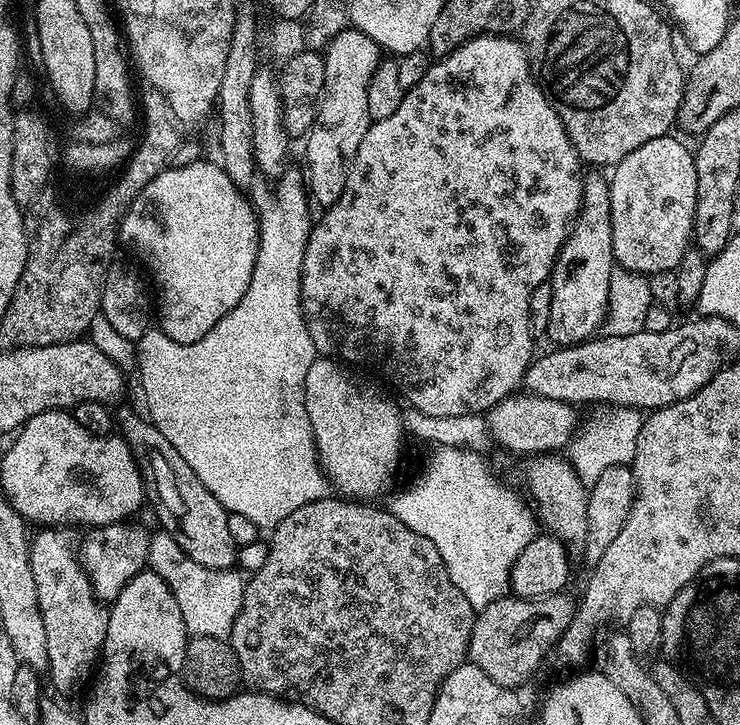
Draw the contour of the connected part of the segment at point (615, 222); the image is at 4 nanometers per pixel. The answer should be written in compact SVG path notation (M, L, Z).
M675 135L659 136L650 142L646 142L646 146L638 146L638 150L634 150L634 154L626 154L626 158L622 158L622 162L618 162L612 169L610 175L610 183L608 185L608 193L610 194L610 226L612 227L612 258L613 261L621 269L628 272L636 273L645 278L651 278L660 273L675 273L678 262L682 262L682 258L690 250L693 243L692 227L694 226L694 210L696 209L696 199L698 198L698 170L696 169L696 158L691 147L687 148L680 140L675 140Z

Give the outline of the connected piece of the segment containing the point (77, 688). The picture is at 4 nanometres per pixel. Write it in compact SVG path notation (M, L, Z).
M44 526L39 529L40 532L31 537L28 549L30 550L30 566L34 574L34 586L38 586L38 606L42 610L42 623L46 625L46 652L48 654L48 671L47 679L52 679L52 684L64 696L72 696L75 692L80 692L89 687L90 681L94 676L94 669L97 667L98 661L104 650L104 639L106 638L106 626L108 625L109 609L96 597L92 589L90 578L84 573L84 566L80 563L78 556L78 536L76 536L71 527L68 526Z

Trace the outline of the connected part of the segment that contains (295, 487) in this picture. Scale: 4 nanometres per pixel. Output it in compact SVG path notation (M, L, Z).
M292 166L285 167L275 181L276 193L269 200L264 200L258 204L258 223L260 226L260 249L256 251L256 261L254 262L254 274L250 274L250 286L246 286L246 294L242 294L242 302L206 334L206 338L198 338L198 342L183 344L174 342L165 332L161 332L159 327L153 326L148 329L146 334L136 344L136 363L135 371L140 371L140 388L144 391L144 404L148 407L146 411L147 419L152 421L152 425L162 434L166 434L166 439L170 441L170 446L182 454L182 459L190 465L190 470L198 474L198 479L228 513L242 514L250 518L262 530L271 530L276 525L281 524L286 517L294 514L300 506L306 506L315 500L325 499L330 492L330 481L324 475L324 470L316 459L316 435L310 426L310 414L306 414L306 373L310 366L318 358L318 353L314 342L310 338L310 330L304 321L304 311L300 305L300 283L302 282L302 258L308 245L308 233L312 230L314 223L313 217L308 217L308 204L310 205L310 193L306 187L306 176L303 171L300 172Z

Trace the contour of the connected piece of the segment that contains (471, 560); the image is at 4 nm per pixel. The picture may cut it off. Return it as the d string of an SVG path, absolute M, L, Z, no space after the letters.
M436 446L431 449L432 457L424 468L424 473L409 488L404 488L392 501L386 504L410 530L430 538L442 554L442 562L458 590L466 594L466 602L474 610L490 606L499 596L509 591L511 568L532 538L537 535L538 521L530 507L529 501L512 488L500 484L500 480L488 469L481 453L466 448L446 448Z

